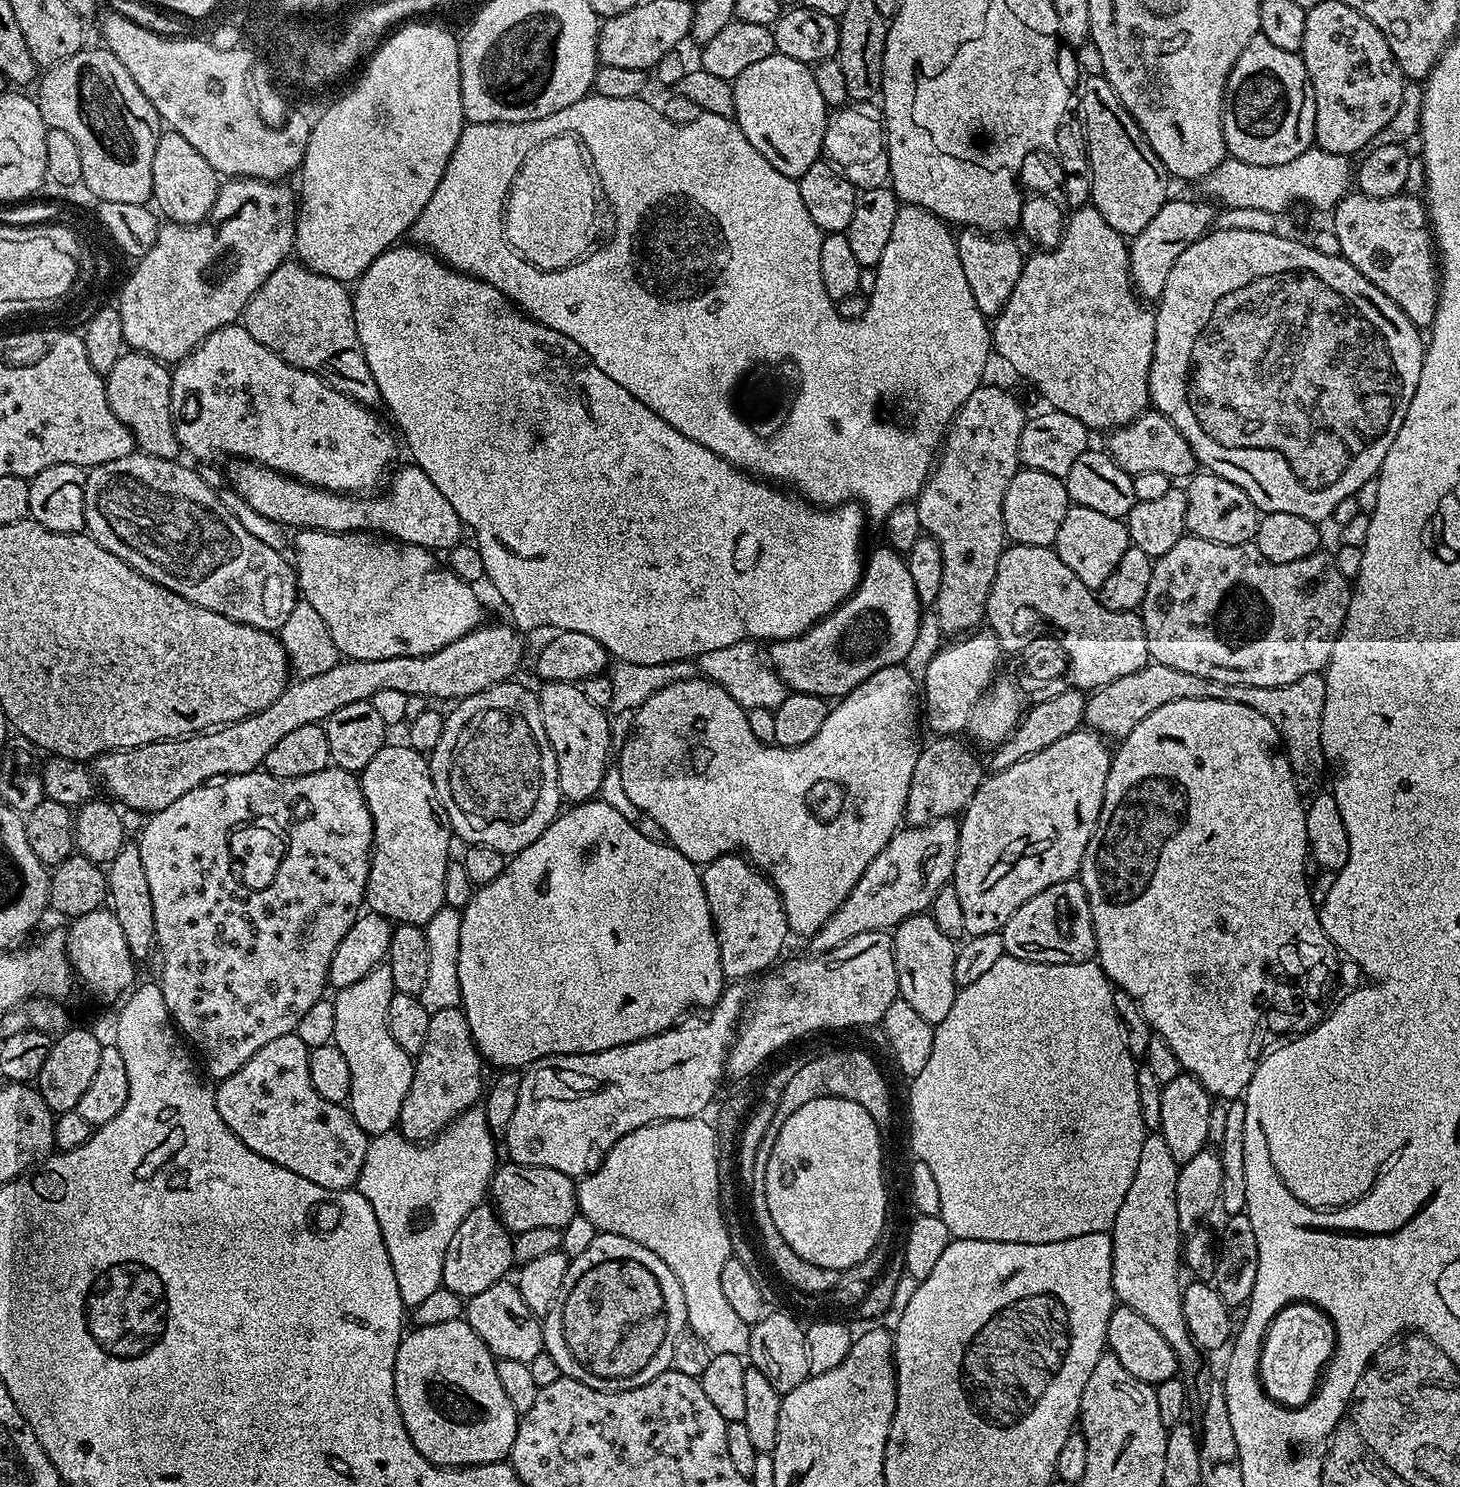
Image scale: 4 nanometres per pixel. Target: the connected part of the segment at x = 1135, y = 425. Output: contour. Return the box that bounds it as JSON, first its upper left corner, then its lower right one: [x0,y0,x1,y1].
[1106,411,1198,478]

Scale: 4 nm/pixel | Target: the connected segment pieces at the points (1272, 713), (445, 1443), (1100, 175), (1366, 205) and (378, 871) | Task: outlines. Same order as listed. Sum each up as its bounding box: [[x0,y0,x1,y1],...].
[[1083,662,1329,794],[394,1319,518,1468],[1078,75,1170,238],[1330,192,1440,329],[358,742,454,926]]

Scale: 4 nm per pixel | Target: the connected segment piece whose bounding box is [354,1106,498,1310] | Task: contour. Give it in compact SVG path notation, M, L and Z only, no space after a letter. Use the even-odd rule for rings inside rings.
M473 1106L451 1120L434 1139L427 1142L408 1140L396 1130L369 1139L366 1162L362 1162L354 1188L362 1194L362 1198L366 1198L366 1202L370 1202L370 1206L374 1206L374 1218L378 1218L378 1230L382 1230L382 1238L390 1254L390 1266L394 1266L394 1278L398 1278L398 1294L402 1294L405 1309L416 1308L418 1302L443 1285L442 1262L446 1258L450 1238L454 1238L458 1226L462 1226L462 1218L485 1203L489 1195L492 1175L498 1167L496 1144L498 1148L497 1137L493 1136L480 1106Z

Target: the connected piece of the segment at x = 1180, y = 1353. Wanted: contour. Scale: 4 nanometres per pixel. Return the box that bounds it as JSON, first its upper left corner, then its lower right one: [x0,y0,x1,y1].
[1110,1134,1201,1377]

